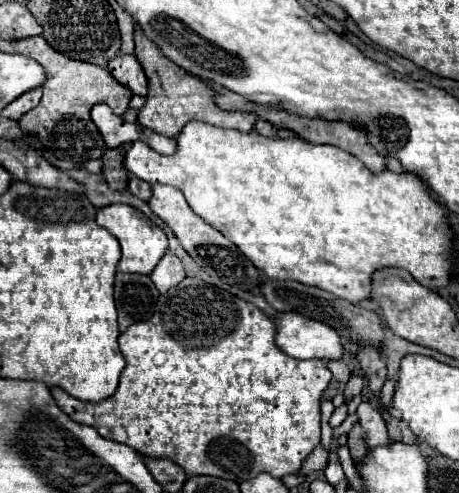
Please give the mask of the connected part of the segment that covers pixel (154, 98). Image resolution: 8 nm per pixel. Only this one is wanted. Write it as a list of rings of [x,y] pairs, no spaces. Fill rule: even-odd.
[[[135,29],[135,57],[139,59],[147,81],[149,81],[149,93],[147,93],[147,103],[143,105],[143,109],[139,109],[137,115],[137,123],[143,127],[149,127],[161,135],[167,137],[175,137],[179,133],[179,129],[191,121],[203,121],[203,123],[211,123],[215,127],[227,127],[227,129],[237,129],[241,133],[247,133],[253,129],[257,115],[253,113],[241,113],[241,111],[223,111],[217,103],[215,103],[215,89],[211,89],[205,81],[195,81],[193,75],[185,73],[181,67],[173,65],[167,57],[161,55],[161,51],[157,49],[157,45],[153,45],[143,33],[141,29]]]

